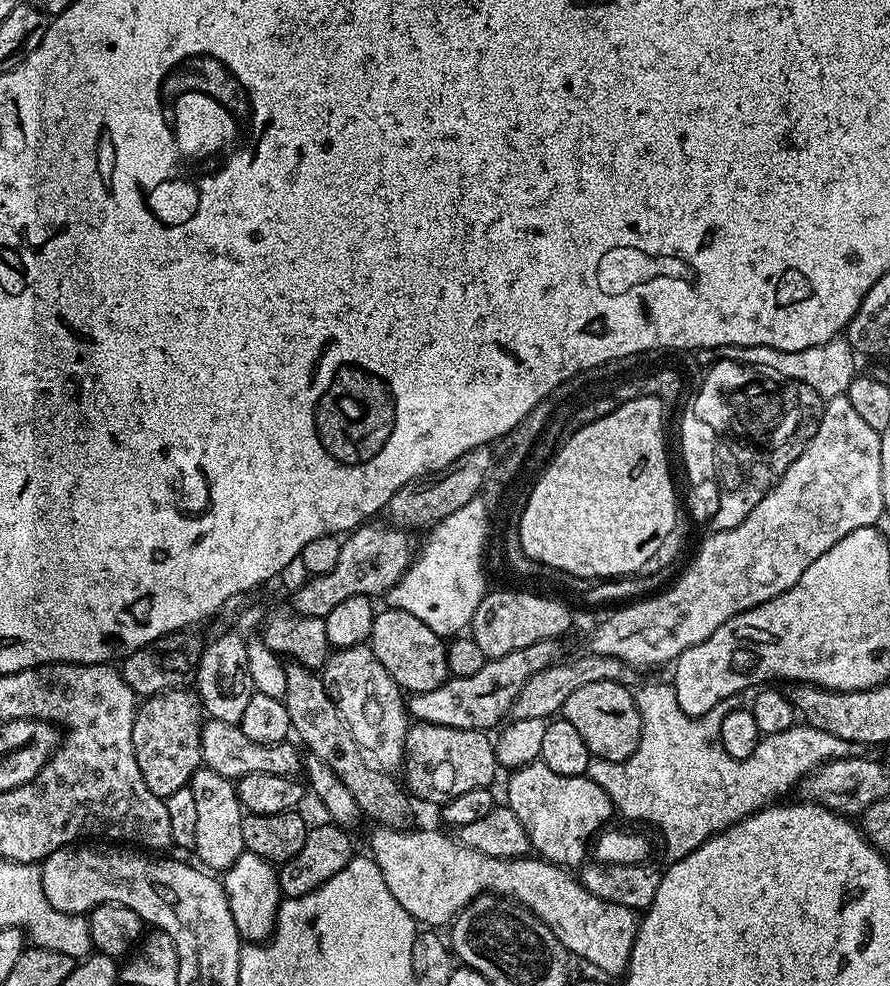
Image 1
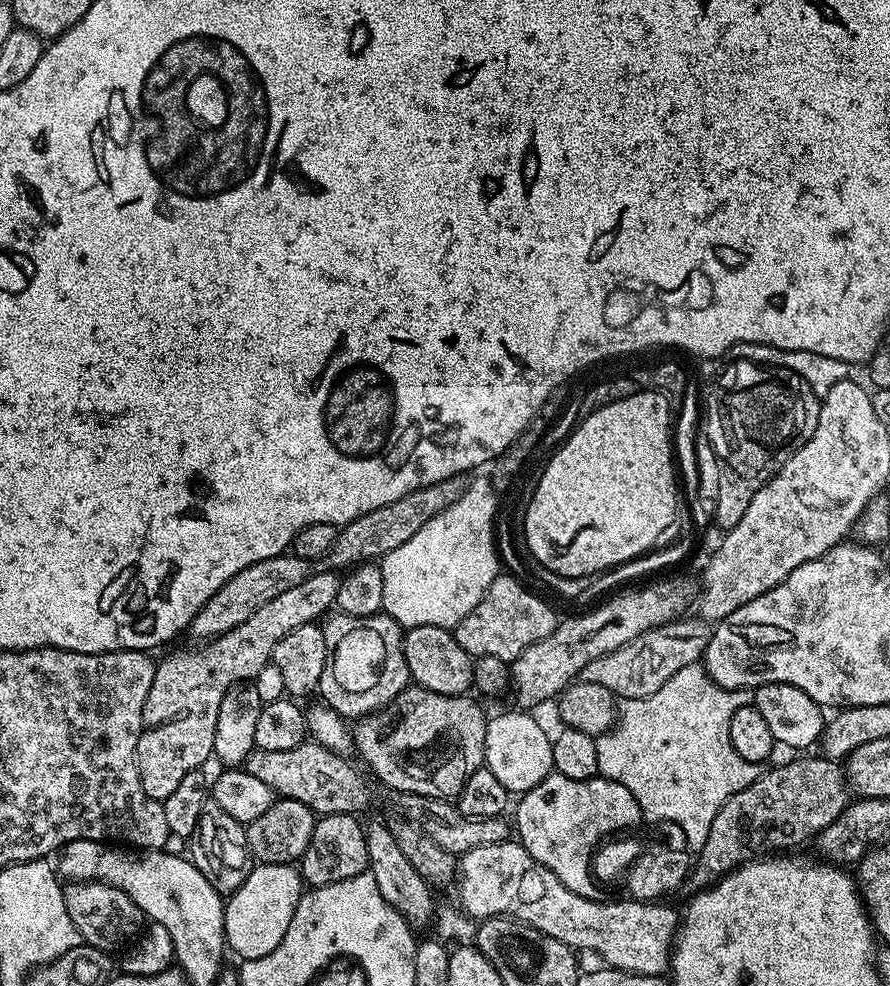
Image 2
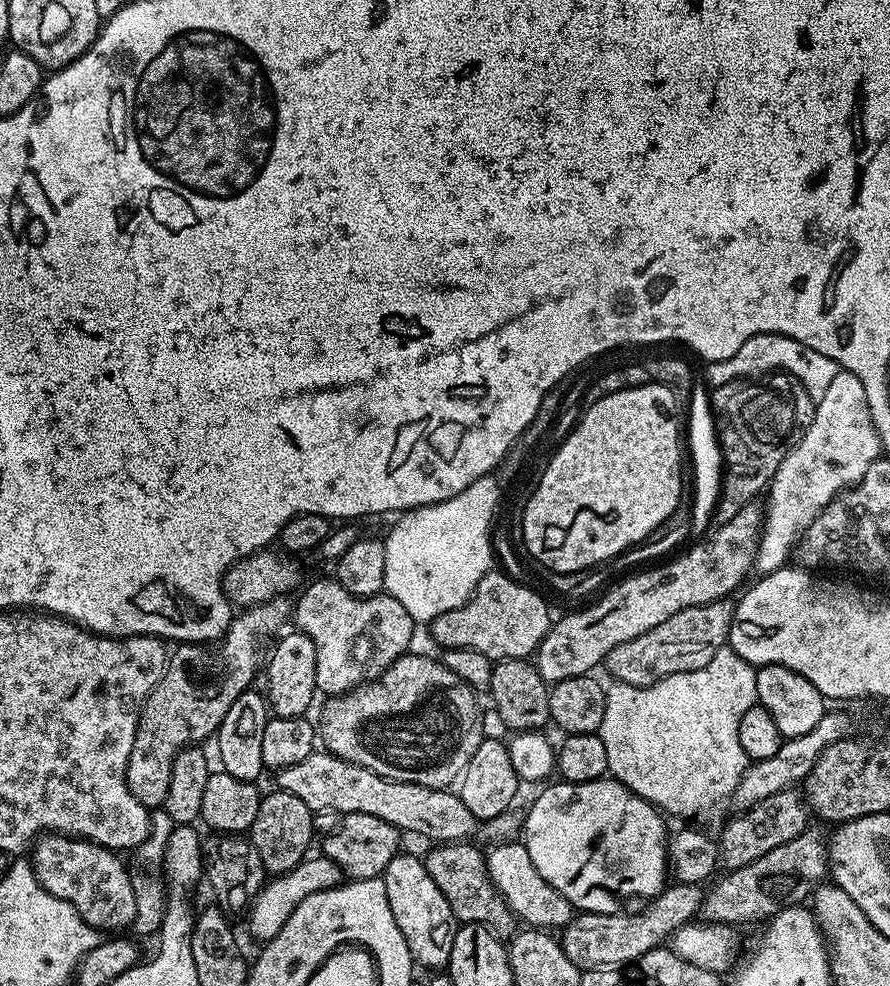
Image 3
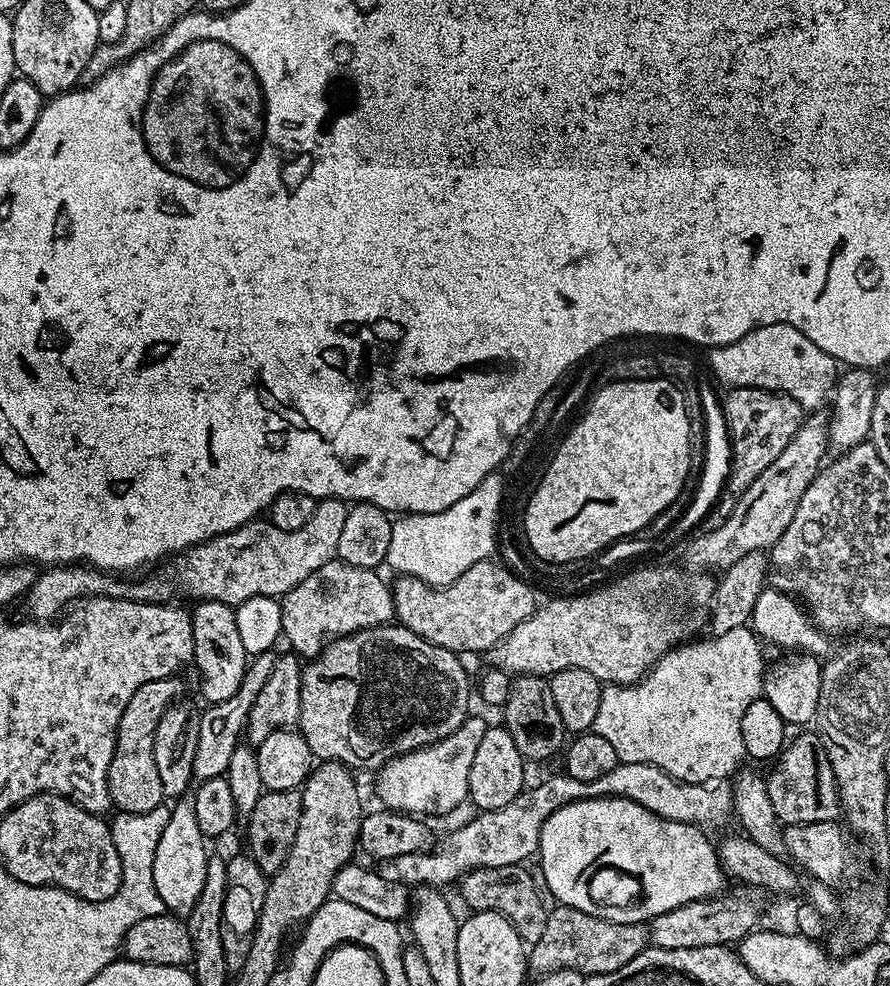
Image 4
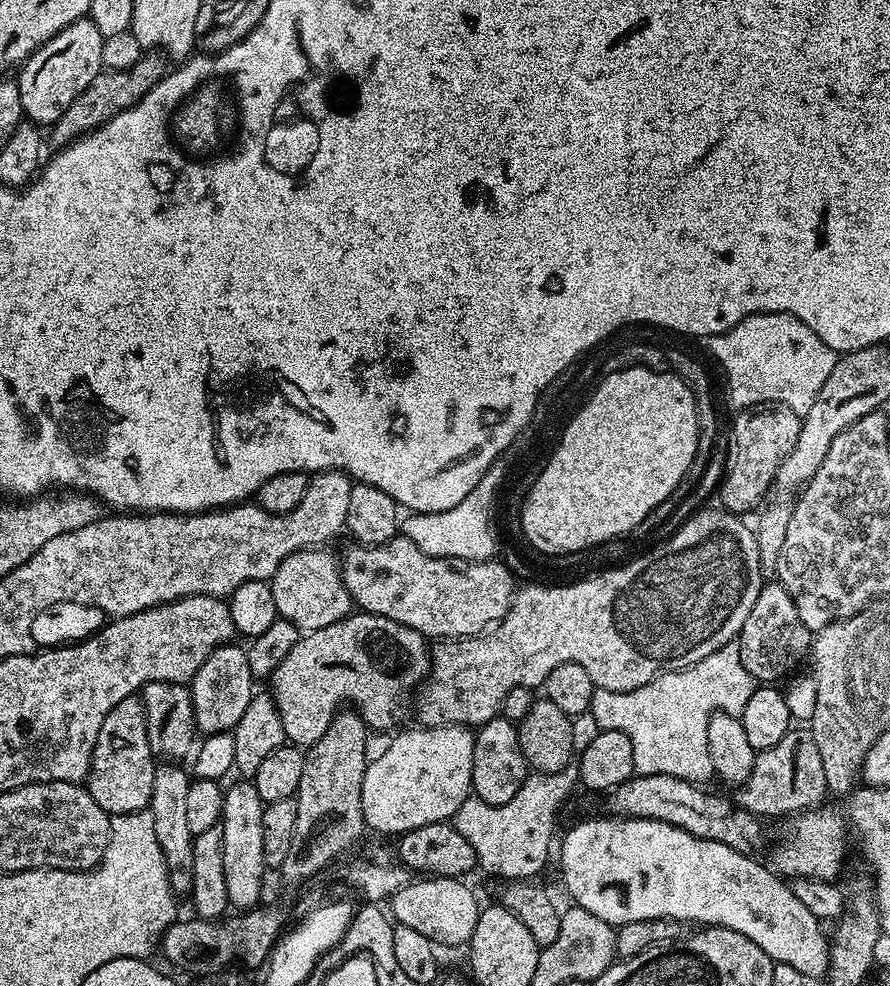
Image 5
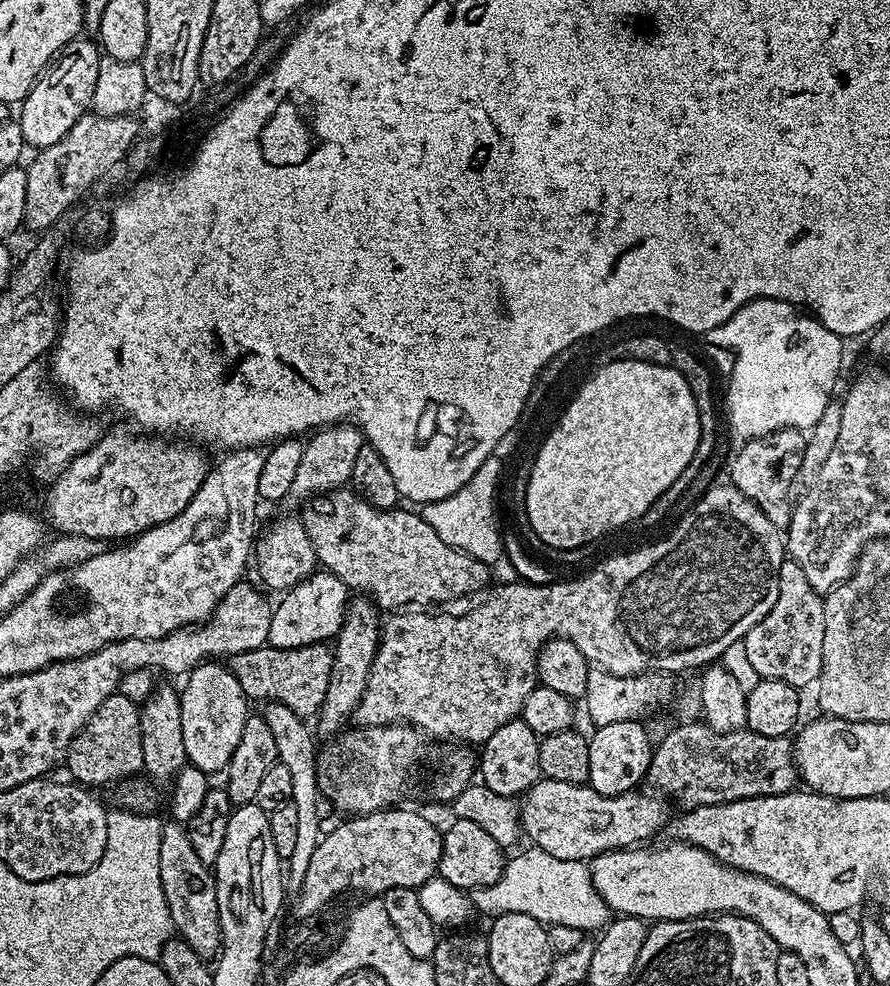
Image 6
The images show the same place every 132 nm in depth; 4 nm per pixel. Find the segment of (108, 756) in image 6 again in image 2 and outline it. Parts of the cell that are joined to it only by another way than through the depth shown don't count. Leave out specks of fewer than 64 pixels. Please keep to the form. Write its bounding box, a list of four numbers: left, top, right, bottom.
[136,570,341,802]

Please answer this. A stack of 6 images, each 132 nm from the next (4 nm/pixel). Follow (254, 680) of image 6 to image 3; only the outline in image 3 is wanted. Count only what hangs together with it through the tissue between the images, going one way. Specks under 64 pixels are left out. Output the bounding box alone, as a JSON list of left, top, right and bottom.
[318,655,485,789]

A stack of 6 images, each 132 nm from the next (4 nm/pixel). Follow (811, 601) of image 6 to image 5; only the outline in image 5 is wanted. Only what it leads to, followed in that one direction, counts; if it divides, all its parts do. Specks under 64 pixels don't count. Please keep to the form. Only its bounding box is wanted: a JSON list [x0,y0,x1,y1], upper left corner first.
[738,582,813,684]

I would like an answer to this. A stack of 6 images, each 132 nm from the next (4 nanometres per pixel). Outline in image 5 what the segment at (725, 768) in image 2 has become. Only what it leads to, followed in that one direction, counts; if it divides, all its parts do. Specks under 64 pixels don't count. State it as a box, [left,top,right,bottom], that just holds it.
[590,642,758,785]

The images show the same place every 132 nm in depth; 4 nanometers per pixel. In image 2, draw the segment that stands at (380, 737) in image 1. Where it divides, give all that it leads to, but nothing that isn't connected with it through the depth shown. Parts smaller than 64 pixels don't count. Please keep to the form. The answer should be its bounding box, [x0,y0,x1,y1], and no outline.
[318,610,410,718]

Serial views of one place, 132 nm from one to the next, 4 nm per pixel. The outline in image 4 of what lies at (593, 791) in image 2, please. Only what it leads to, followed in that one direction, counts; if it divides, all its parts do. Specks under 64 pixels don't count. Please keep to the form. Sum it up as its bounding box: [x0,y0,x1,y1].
[539,796,726,924]

